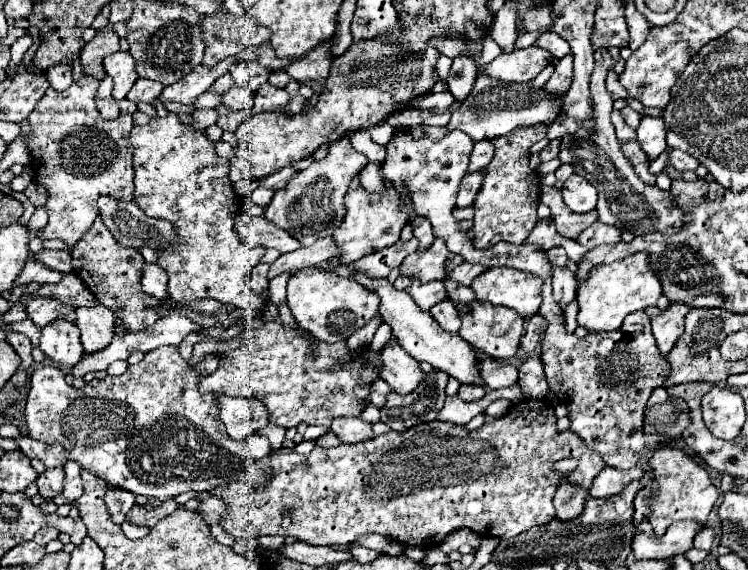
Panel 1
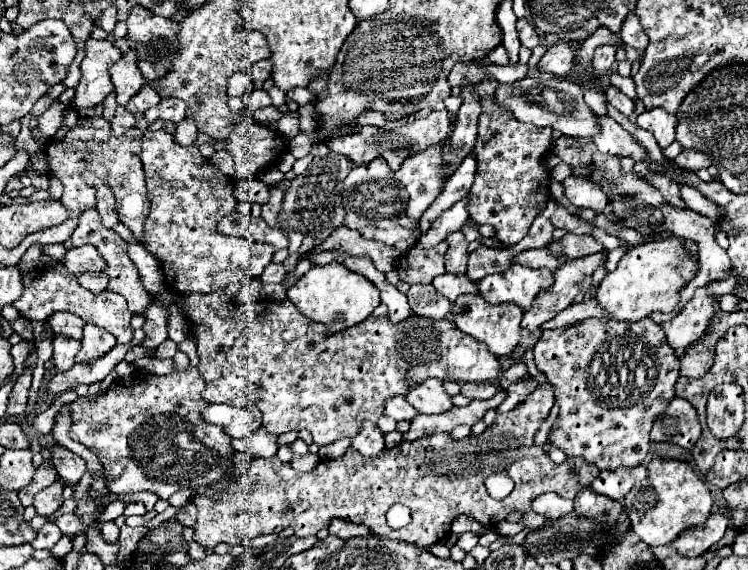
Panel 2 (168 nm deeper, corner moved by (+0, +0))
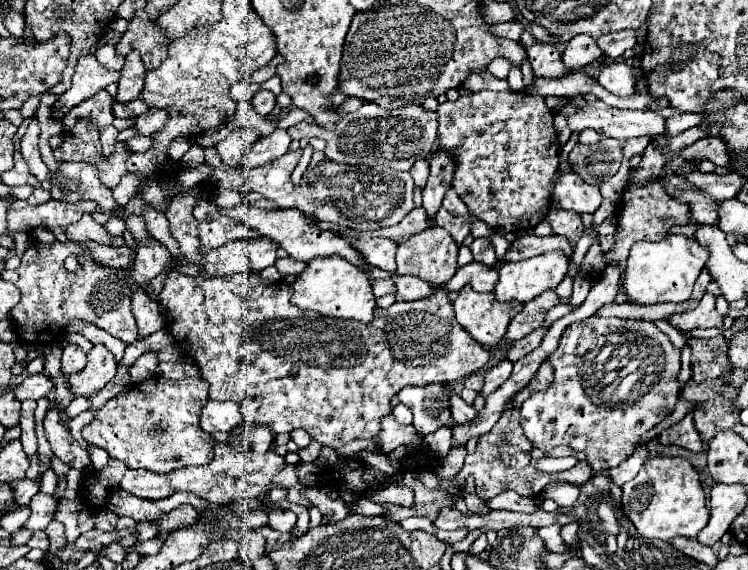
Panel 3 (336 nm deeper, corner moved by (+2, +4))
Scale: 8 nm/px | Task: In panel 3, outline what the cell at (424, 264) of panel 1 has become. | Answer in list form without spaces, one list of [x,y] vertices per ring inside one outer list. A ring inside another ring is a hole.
[[[430,227],[398,245],[398,255],[396,255],[398,273],[400,275],[418,275],[428,283],[436,283],[436,285],[444,287],[458,269],[458,261],[456,261],[458,249],[460,249],[458,243],[450,237],[448,231],[444,231],[440,227]]]

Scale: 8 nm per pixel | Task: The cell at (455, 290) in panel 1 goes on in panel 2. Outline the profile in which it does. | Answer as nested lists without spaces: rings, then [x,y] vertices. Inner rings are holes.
[[[460,231],[450,233],[448,241],[448,251],[444,257],[446,271],[454,275],[464,275],[466,273],[466,257],[468,257],[468,243]]]

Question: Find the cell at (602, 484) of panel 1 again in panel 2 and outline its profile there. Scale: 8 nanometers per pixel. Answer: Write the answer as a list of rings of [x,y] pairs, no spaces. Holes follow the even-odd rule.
[[[638,465],[634,469],[600,471],[600,475],[592,481],[590,489],[594,493],[600,493],[600,495],[620,501],[634,487],[634,483],[638,483],[642,477],[646,477],[646,467],[642,467],[642,465]]]

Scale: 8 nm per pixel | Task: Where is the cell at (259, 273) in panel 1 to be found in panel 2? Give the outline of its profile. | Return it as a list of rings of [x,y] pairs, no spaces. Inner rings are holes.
[[[270,263],[260,275],[262,283],[282,283],[284,277],[286,277],[286,269],[282,267],[282,263]]]

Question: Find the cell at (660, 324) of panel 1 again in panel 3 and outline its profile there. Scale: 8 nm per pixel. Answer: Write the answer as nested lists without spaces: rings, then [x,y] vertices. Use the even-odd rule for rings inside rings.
[[[706,293],[694,311],[676,313],[668,321],[670,321],[670,325],[674,325],[686,333],[692,329],[708,329],[708,327],[724,325],[724,317],[716,311],[716,297],[712,293]]]

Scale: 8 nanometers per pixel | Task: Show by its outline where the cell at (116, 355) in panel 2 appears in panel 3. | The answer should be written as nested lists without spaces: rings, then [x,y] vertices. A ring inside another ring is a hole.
[[[38,373],[38,375],[26,375],[26,379],[14,389],[14,395],[18,401],[40,399],[40,397],[50,395],[52,389],[54,389],[52,379],[44,373]]]

